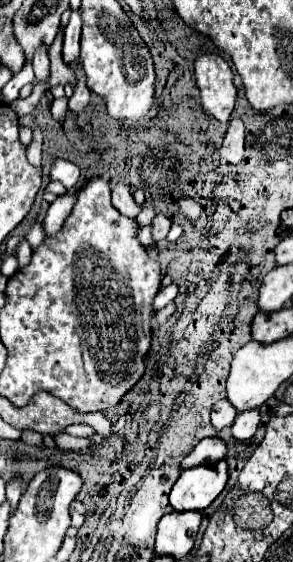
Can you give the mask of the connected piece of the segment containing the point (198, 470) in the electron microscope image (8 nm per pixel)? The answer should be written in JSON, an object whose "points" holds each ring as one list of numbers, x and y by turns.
{"points":[[220,459,218,463,208,463,208,465,196,465,190,469,184,469,178,481,174,483,170,491,170,505,176,511,202,511,206,509,226,487,228,483,228,463,226,459]]}

